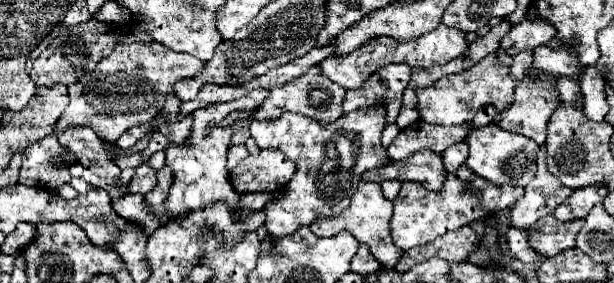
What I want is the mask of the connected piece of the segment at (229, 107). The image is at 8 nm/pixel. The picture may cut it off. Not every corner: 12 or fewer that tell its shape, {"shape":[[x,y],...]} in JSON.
{"shape":[[254,90],[194,112],[188,144],[168,144],[168,218],[238,194],[226,172],[220,122],[268,98]]}

